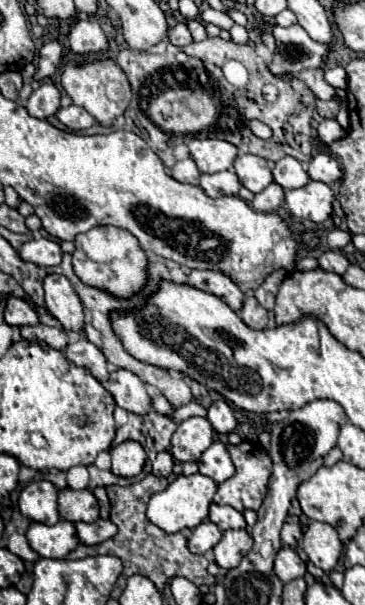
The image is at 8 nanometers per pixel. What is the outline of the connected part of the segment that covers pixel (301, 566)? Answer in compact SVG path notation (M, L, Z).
M283 546L277 552L277 558L275 558L275 574L283 582L291 582L295 578L303 578L303 574L305 574L305 562L299 558L299 554L293 548Z

